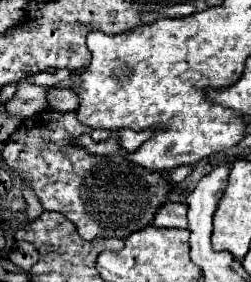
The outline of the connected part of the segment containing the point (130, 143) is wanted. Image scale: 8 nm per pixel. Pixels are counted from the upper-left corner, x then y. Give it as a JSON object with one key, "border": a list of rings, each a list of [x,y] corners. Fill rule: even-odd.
{"border":[[[121,128],[121,130],[117,130],[119,146],[121,146],[125,152],[135,152],[145,140],[149,140],[149,138],[153,136],[153,132],[155,132],[155,128],[147,128],[147,130],[141,130],[141,132]]]}

